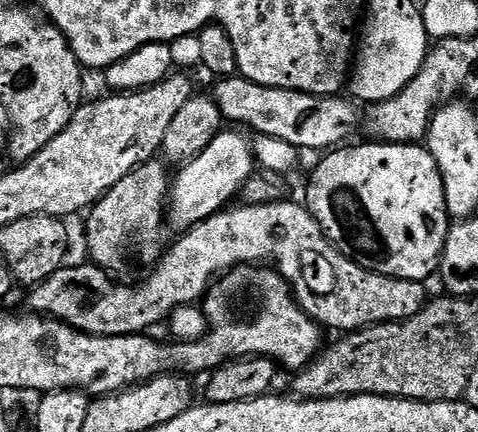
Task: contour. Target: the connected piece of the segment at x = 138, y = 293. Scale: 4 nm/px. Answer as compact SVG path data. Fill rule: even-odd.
M285 202L250 203L241 207L233 205L207 217L202 223L196 223L182 234L185 236L171 251L166 250L162 254L148 272L149 279L143 280L138 287L124 287L116 283L113 280L116 278L110 272L89 261L85 261L82 267L63 266L28 292L28 310L51 319L60 319L68 327L89 335L140 335L148 332L148 327L156 323L164 324L175 309L196 304L214 280L242 265L272 265L288 281L298 305L322 328L329 330L330 327L336 333L352 333L362 327L372 327L374 323L394 323L415 317L415 313L425 308L427 294L424 282L387 277L354 263L330 243L308 206Z

